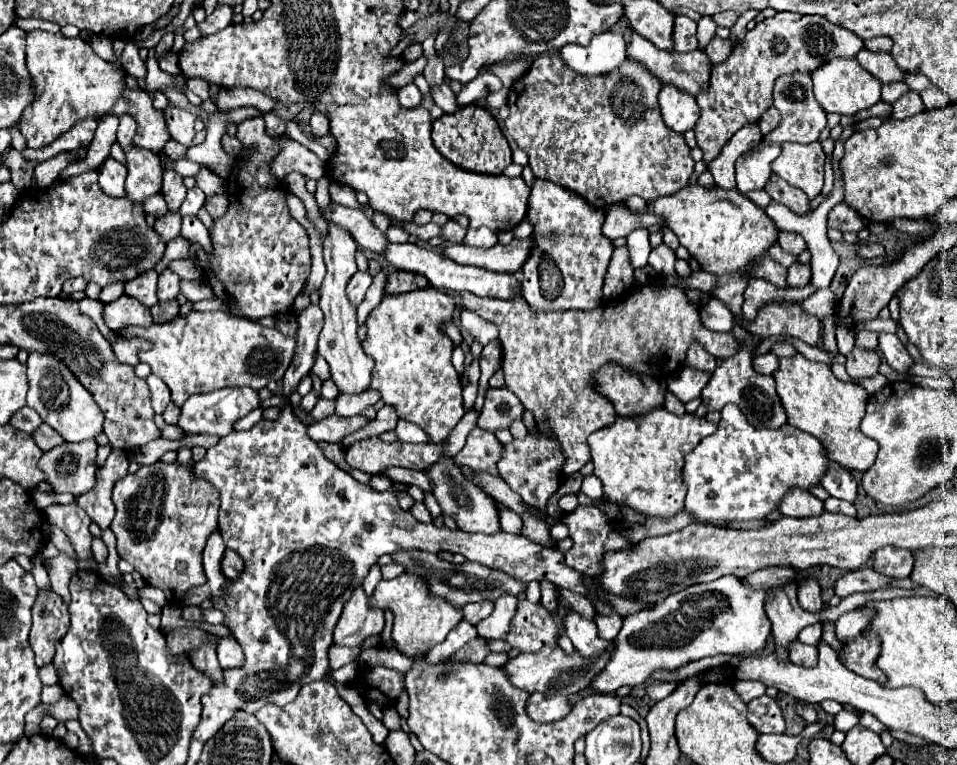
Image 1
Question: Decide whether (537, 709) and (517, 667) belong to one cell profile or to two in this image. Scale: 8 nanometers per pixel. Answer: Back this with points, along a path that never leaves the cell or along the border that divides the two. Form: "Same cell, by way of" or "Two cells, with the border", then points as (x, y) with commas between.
Two cells, with the border (529, 693), (543, 692), (549, 695), (561, 694), (571, 696)

